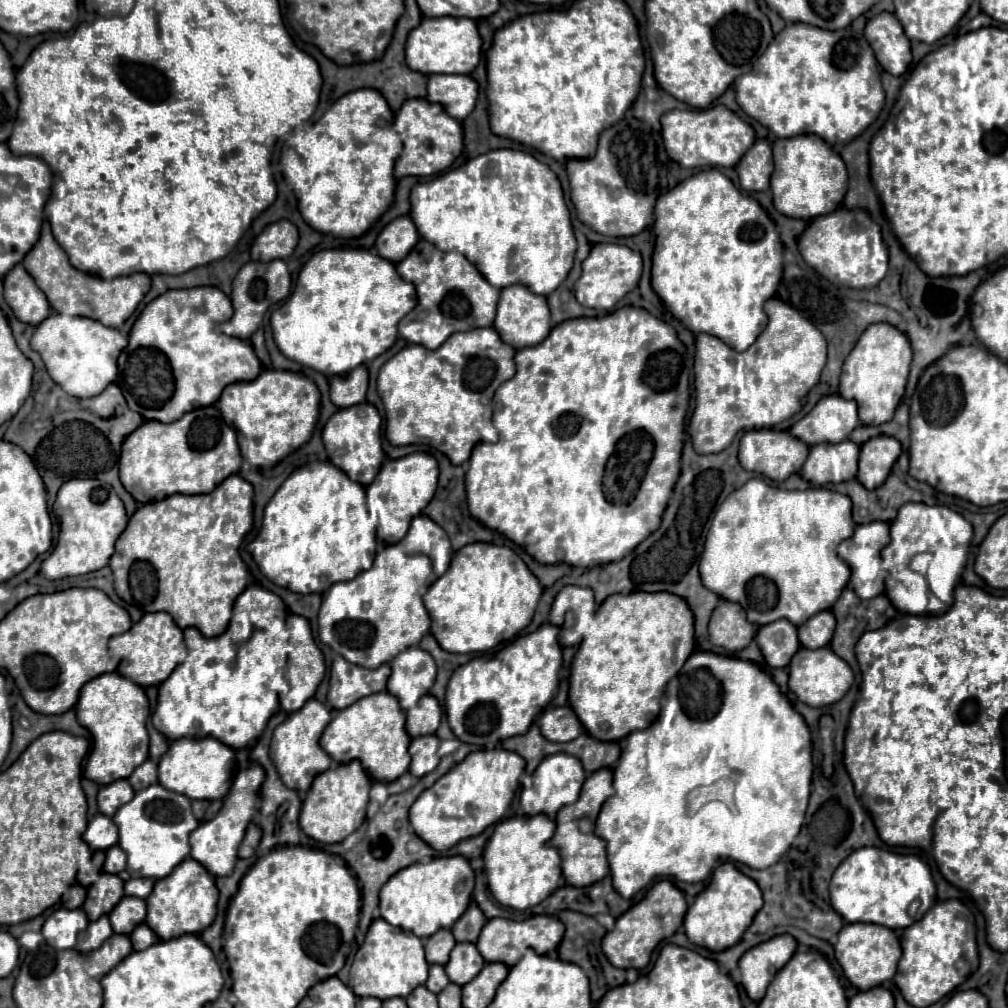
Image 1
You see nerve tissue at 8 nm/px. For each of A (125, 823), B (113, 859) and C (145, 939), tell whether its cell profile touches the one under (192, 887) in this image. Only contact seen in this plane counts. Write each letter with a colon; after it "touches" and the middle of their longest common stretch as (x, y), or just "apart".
A: touches (173, 869)
B: apart
C: touches (151, 929)

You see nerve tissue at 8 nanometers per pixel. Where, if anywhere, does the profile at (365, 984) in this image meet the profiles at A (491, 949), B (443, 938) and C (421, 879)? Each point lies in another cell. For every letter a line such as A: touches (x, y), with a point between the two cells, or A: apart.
A: apart
B: touches (424, 952)
C: touches (400, 928)

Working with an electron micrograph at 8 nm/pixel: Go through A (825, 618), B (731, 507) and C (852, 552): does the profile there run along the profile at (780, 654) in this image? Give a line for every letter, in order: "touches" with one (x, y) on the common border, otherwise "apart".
A: touches (798, 637)
B: touches (779, 619)
C: apart

